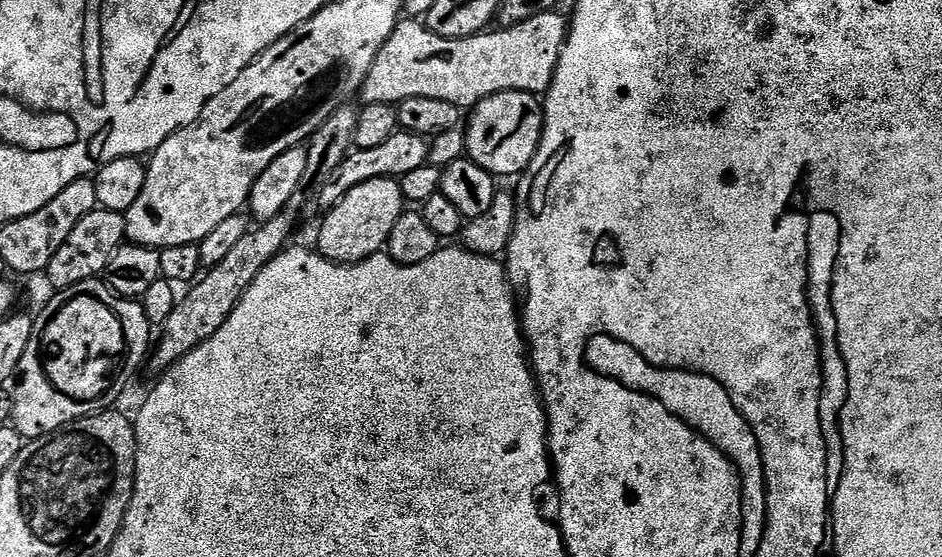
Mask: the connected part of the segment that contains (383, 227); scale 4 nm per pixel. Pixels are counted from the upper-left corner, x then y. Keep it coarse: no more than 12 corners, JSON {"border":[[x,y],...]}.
{"border":[[399,179],[362,182],[323,213],[335,264],[385,251],[406,210]]}

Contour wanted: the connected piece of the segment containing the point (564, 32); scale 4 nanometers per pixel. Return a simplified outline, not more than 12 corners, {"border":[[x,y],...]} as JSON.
{"border":[[556,10],[438,38],[401,19],[364,104],[543,94],[570,24]]}

